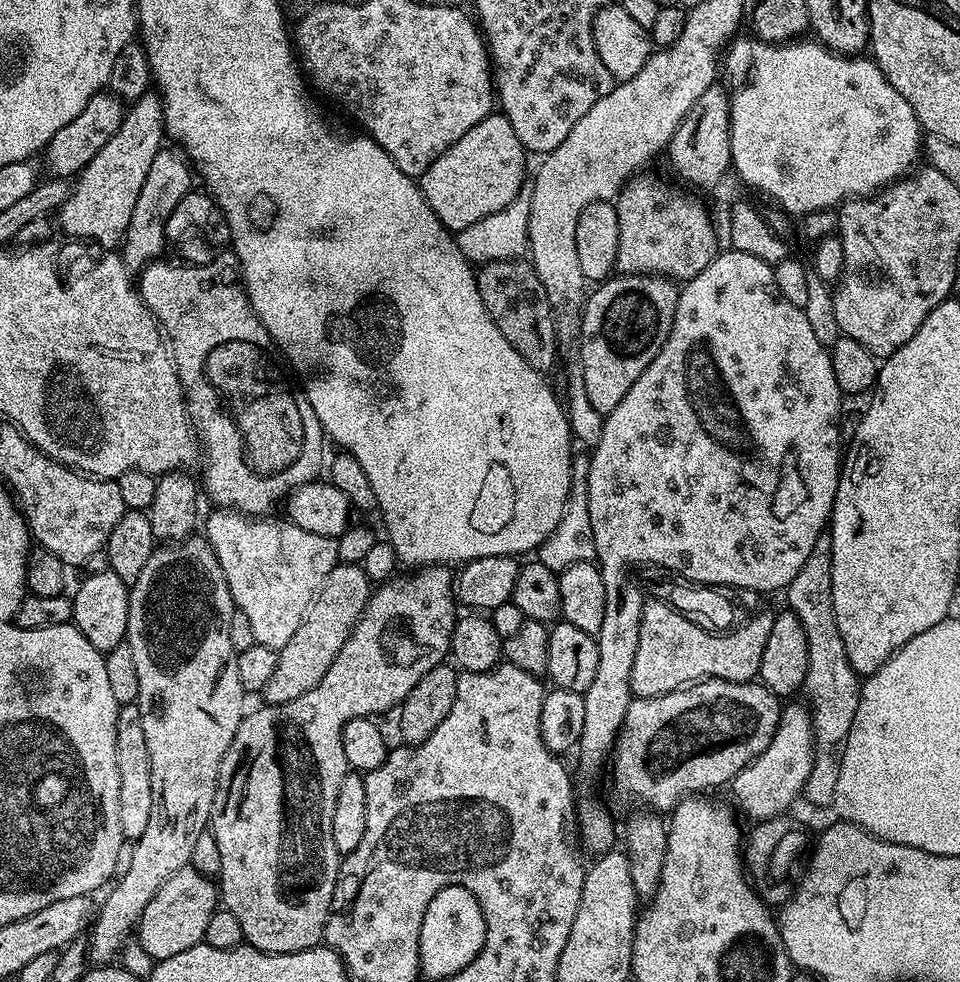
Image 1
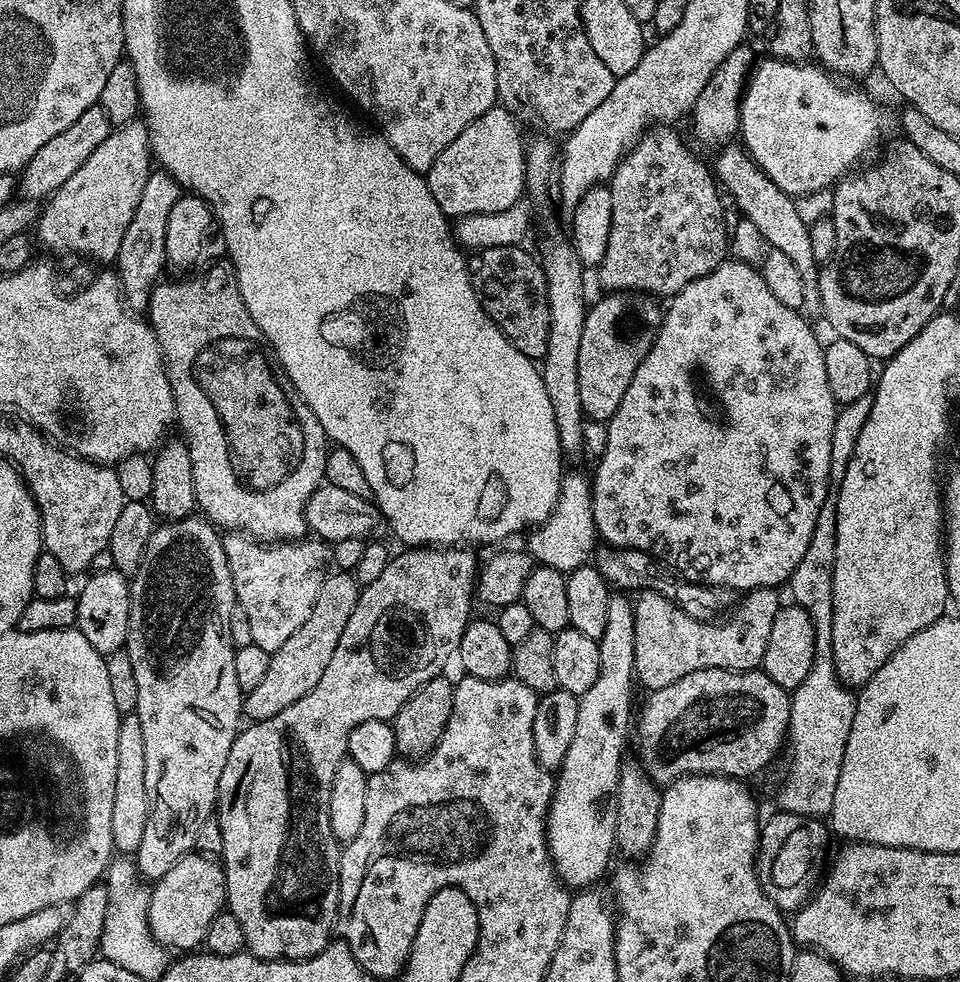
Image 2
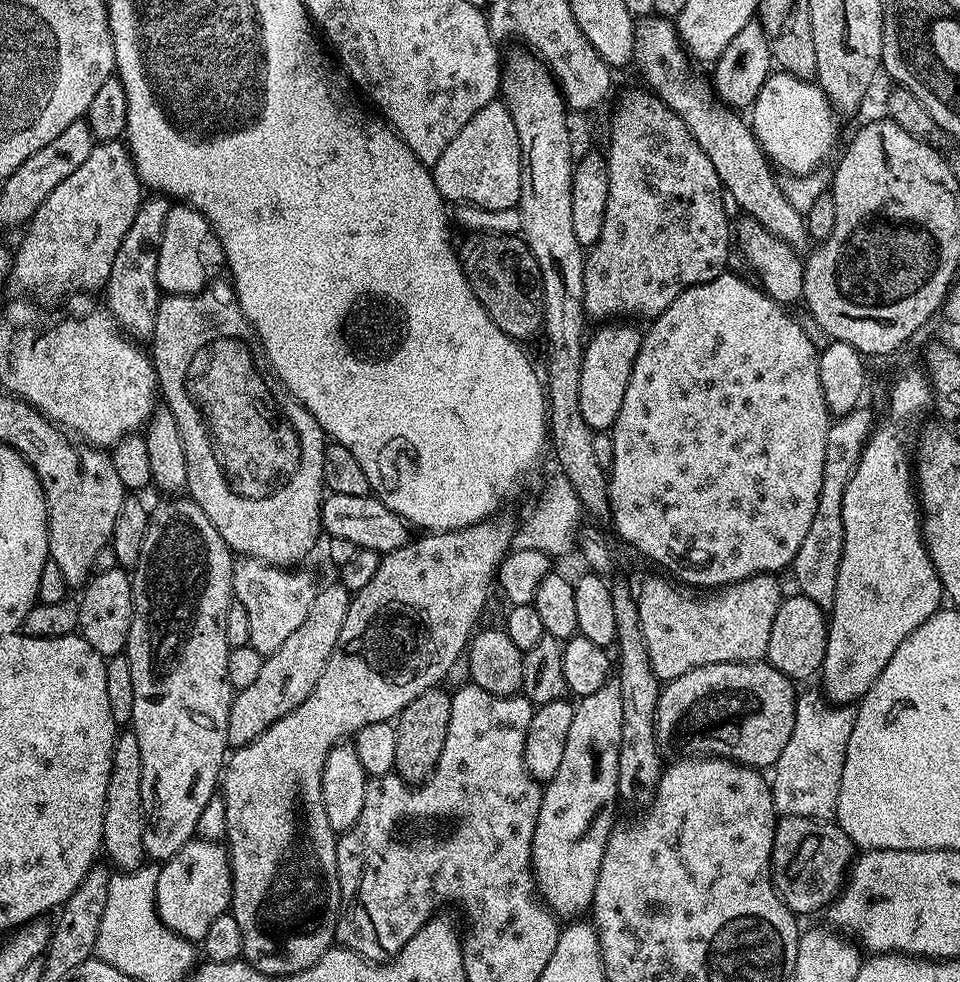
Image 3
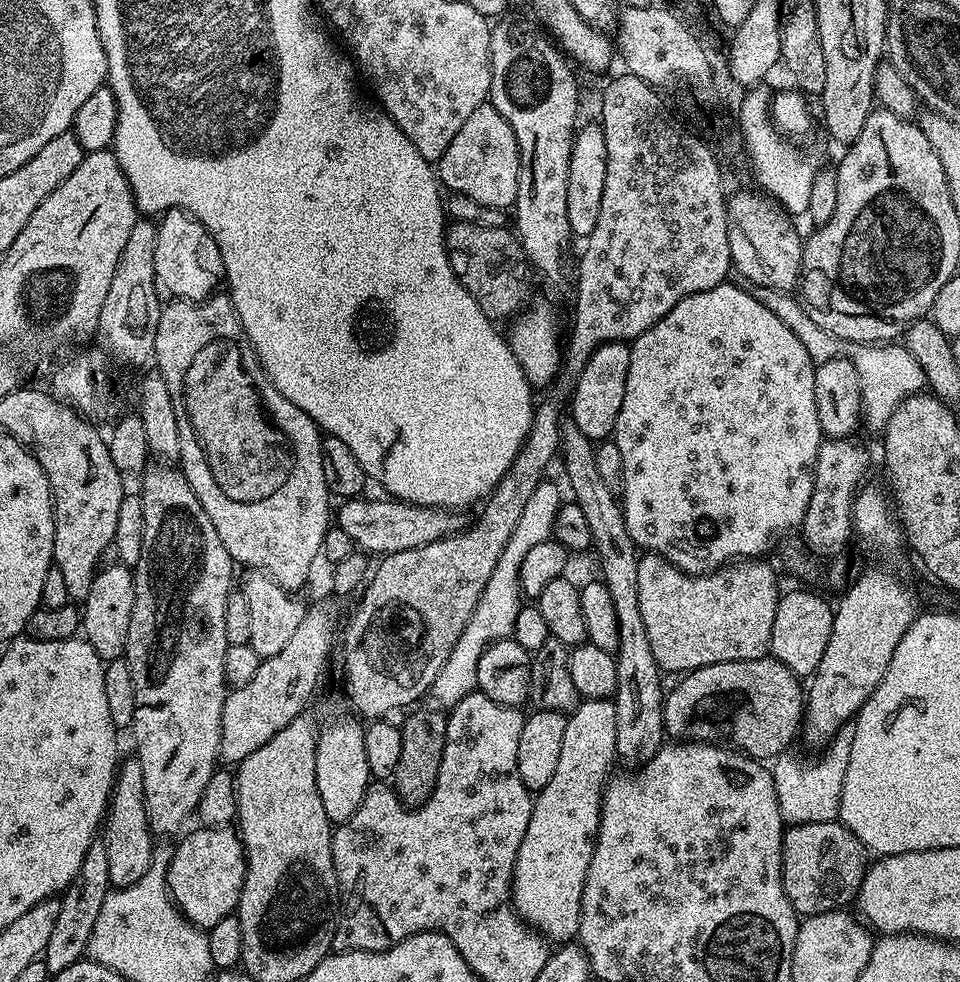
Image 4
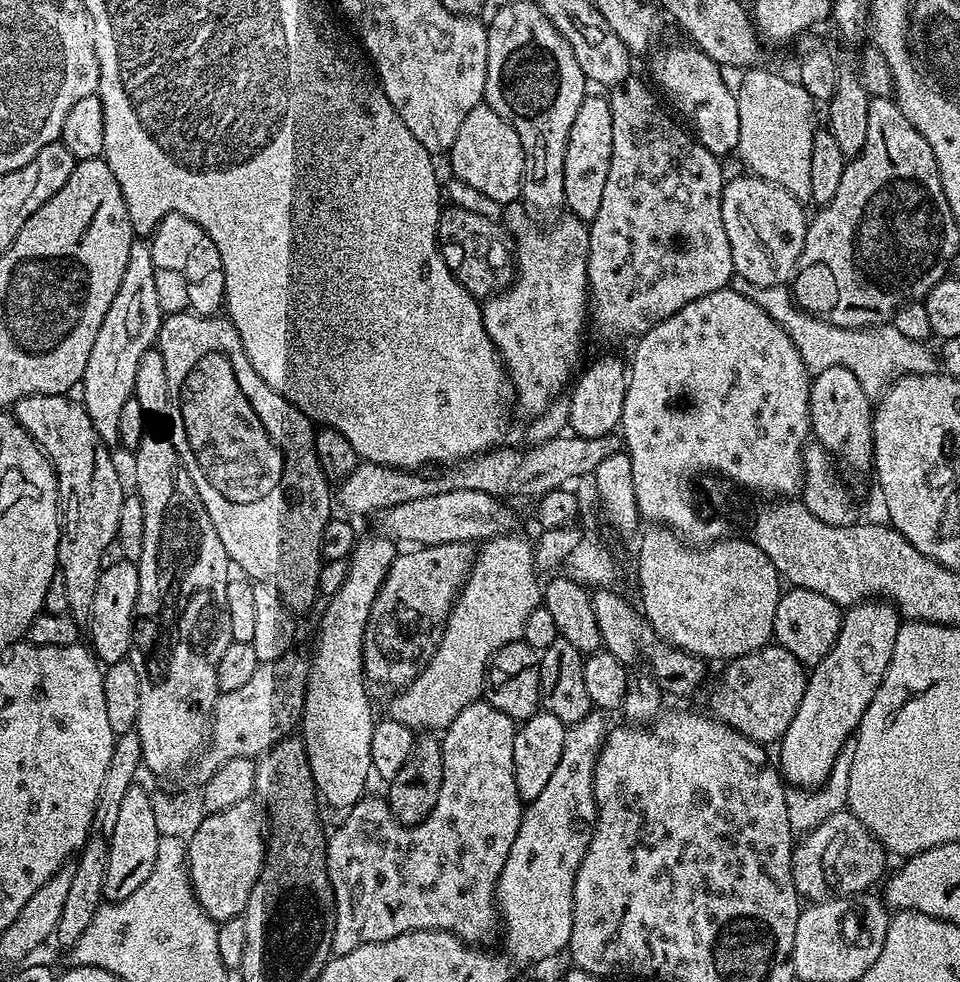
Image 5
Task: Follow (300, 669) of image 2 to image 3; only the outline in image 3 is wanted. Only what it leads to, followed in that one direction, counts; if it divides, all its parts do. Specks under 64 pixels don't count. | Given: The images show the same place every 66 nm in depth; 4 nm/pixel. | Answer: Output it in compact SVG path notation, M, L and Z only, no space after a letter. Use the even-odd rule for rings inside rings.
M340 582L328 584L319 589L310 606L310 614L306 614L306 622L278 646L269 656L264 657L262 670L258 678L250 686L239 689L232 697L230 722L228 723L229 745L249 744L258 738L278 718L286 718L290 710L294 710L318 686L318 678L322 678L322 670L326 670L326 662L330 662L330 654L338 642L338 634L342 634L342 622L346 622L346 610L350 593Z

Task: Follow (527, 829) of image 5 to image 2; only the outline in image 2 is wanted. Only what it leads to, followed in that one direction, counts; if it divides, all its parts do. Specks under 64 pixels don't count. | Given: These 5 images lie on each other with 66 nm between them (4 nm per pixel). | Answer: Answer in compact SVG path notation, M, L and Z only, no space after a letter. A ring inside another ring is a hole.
M612 594L608 597L608 605L606 606L606 622L604 623L604 633L598 641L600 645L600 669L598 670L598 679L594 682L594 686L590 686L590 690L586 690L578 697L578 723L574 726L574 739L570 741L570 750L566 750L566 758L560 763L558 771L555 773L556 791L552 794L552 801L548 807L548 852L552 856L552 863L563 883L572 890L584 890L592 884L604 871L609 871L608 863L612 860L612 852L616 848L616 806L614 797L616 787L620 781L620 770L624 756L624 743L629 743L630 729L634 724L634 708L632 712L632 684L634 685L634 677L636 674L636 663L634 662L634 614L632 609L633 601L624 594Z

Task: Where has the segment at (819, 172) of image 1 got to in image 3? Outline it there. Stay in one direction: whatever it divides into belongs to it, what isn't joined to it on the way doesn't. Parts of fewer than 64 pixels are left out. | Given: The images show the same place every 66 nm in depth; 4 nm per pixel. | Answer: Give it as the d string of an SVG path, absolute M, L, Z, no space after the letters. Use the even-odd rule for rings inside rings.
M776 70L769 75L762 90L758 90L758 98L751 106L750 115L752 115L752 118L750 117L752 134L756 136L762 151L780 172L781 170L788 172L784 174L789 177L809 176L817 171L823 165L820 163L831 154L832 147L835 146L836 139L840 136L839 122L841 121L838 119L838 113L819 84L812 80L792 76L788 72Z

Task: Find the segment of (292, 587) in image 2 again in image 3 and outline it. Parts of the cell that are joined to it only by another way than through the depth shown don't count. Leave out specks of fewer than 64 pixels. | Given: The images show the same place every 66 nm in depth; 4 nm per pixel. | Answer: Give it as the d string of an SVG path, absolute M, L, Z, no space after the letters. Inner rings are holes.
M251 558L241 561L241 564L239 561L232 569L234 600L235 603L246 606L246 614L250 618L250 647L258 650L263 657L269 656L274 650L278 650L278 646L282 646L282 642L286 642L286 638L290 638L290 634L294 634L294 630L298 630L298 626L302 626L302 622L306 622L306 614L310 614L310 606L316 597L318 584L312 581L310 573L296 572L300 570L293 570L288 566L265 564L263 560Z

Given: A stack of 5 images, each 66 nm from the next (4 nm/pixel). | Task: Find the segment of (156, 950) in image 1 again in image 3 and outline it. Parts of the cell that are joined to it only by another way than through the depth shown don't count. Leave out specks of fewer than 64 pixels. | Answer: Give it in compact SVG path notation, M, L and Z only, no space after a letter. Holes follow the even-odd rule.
M193 838L168 860L163 861L158 871L156 883L156 909L162 922L182 938L193 942L203 942L206 930L214 918L218 918L232 907L232 860L228 857L227 847L215 840Z

